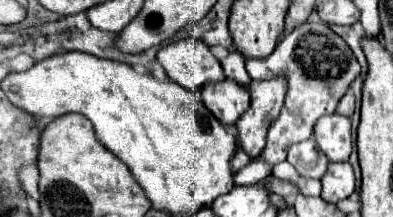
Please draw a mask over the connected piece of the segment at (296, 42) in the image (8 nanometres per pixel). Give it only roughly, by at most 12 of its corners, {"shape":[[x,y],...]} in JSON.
{"shape":[[300,24],[254,80],[288,76],[284,108],[258,162],[233,176],[256,184],[288,148],[312,138],[360,64],[328,24]]}

